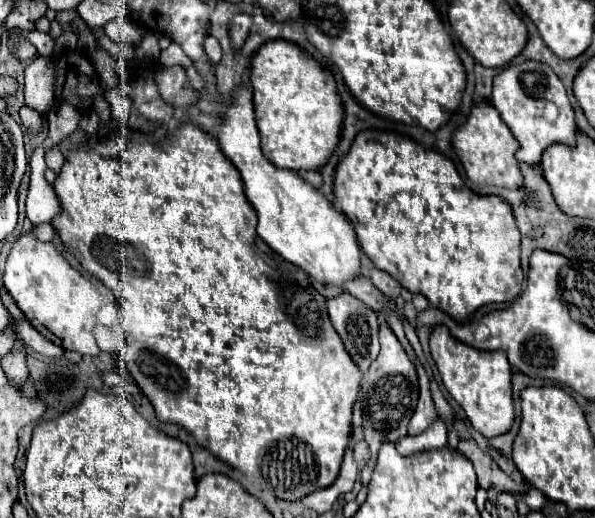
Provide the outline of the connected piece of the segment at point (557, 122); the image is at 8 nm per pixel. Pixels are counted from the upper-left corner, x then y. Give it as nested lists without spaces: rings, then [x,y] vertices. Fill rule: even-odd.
[[[524,61],[506,67],[500,75],[494,77],[490,101],[498,109],[502,121],[512,131],[514,139],[520,143],[520,149],[516,151],[516,159],[520,163],[540,163],[542,151],[552,143],[574,145],[576,121],[572,105],[566,97],[562,81],[552,73],[552,69],[546,63]],[[538,93],[542,93],[542,97]]]

